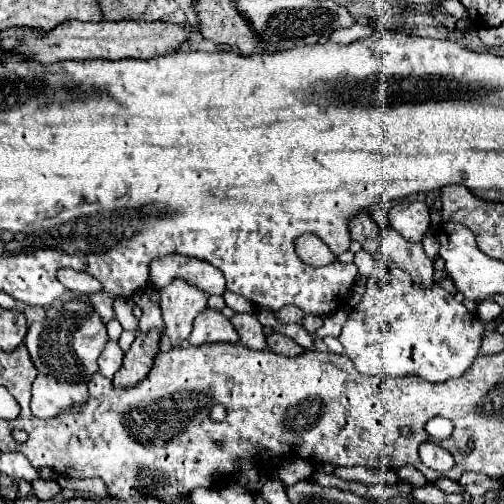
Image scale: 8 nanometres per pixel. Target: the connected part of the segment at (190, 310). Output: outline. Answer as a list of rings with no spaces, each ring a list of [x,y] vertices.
[[[173,282],[161,292],[161,312],[171,346],[183,346],[193,330],[193,320],[207,308],[207,294],[187,282]]]

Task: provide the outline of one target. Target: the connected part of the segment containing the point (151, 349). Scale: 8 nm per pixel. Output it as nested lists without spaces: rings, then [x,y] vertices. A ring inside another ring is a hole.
[[[153,330],[149,334],[139,332],[129,352],[123,358],[123,366],[113,376],[115,388],[133,388],[139,384],[139,378],[145,378],[153,368],[155,354],[159,352],[159,332]]]

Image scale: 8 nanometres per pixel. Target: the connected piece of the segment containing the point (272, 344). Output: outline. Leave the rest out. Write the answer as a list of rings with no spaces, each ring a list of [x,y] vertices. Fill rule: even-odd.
[[[277,332],[267,336],[267,348],[277,354],[283,354],[283,356],[297,356],[303,352],[303,348],[297,342],[293,342],[289,336],[277,334]]]

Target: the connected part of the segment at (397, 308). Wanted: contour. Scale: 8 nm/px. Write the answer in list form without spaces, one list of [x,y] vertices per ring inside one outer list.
[[[391,260],[381,262],[369,284],[363,286],[363,294],[357,300],[357,308],[349,314],[345,322],[339,342],[345,348],[345,356],[351,358],[355,368],[367,376],[419,376],[427,382],[445,382],[449,378],[457,378],[465,374],[465,370],[473,364],[479,354],[481,334],[485,332],[481,318],[475,312],[469,312],[461,302],[457,302],[447,290],[441,286],[429,290],[413,288],[413,280]]]

